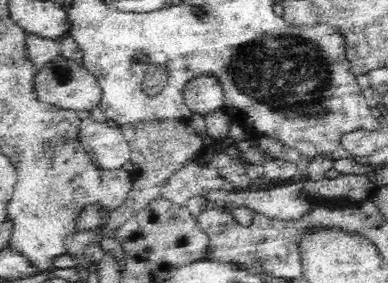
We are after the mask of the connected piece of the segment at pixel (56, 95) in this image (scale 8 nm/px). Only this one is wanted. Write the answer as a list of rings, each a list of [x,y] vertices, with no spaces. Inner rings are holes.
[[[59,53],[37,68],[33,77],[33,86],[34,93],[42,103],[74,111],[83,109],[90,111],[97,106],[101,95],[101,87],[98,85],[97,79],[86,71],[83,64],[76,63]]]

